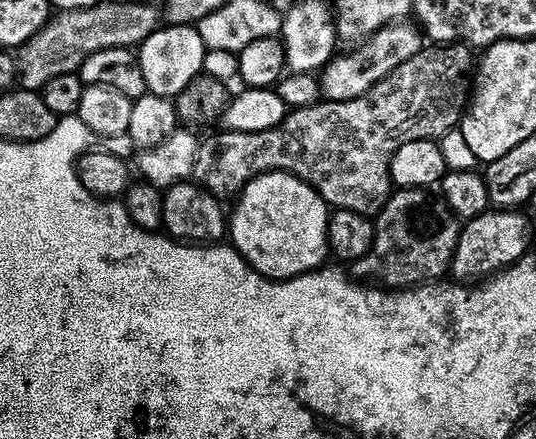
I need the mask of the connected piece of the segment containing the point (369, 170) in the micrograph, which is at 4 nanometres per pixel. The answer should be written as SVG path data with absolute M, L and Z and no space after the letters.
M463 42L426 45L416 53L416 57L408 57L408 61L404 61L404 65L396 65L396 69L392 69L392 73L388 73L388 77L376 81L376 85L372 85L372 89L368 89L360 97L352 97L348 101L336 101L335 103L319 101L309 103L307 107L296 107L287 110L284 121L280 121L280 125L276 125L272 129L264 129L260 133L240 133L239 131L218 129L215 135L210 135L207 139L203 138L199 142L196 149L193 182L201 185L208 193L215 195L218 200L227 201L226 199L233 200L249 179L255 179L256 176L262 175L266 171L287 171L289 175L294 175L298 179L304 180L331 208L352 209L361 215L373 217L378 214L379 209L386 203L386 198L389 197L392 190L390 181L390 158L392 153L396 153L396 149L400 149L400 145L404 145L404 141L416 141L417 139L437 140L446 131L459 126L462 112L468 102L468 92L472 87L472 72L476 67L475 56L472 57L470 54L472 54L471 48Z

